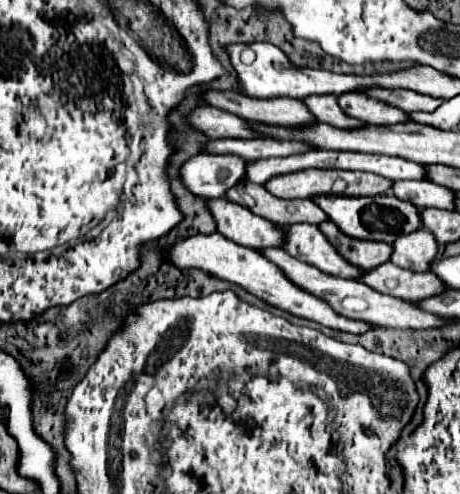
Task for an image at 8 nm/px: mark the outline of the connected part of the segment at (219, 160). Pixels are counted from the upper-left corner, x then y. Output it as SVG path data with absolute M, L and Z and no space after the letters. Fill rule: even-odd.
M196 154L180 166L180 180L198 198L222 198L228 188L236 186L246 178L246 160L234 154Z

